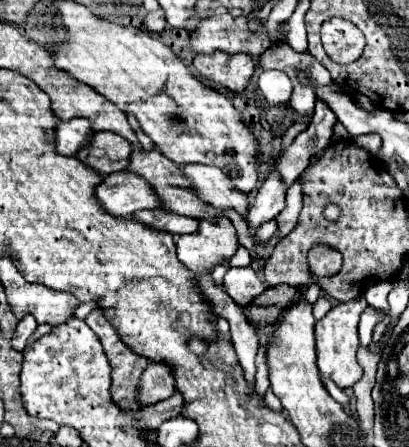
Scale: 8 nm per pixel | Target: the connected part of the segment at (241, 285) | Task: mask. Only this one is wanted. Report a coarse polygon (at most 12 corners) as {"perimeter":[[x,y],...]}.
{"perimeter":[[254,266],[228,268],[224,286],[238,306],[266,290]]}

